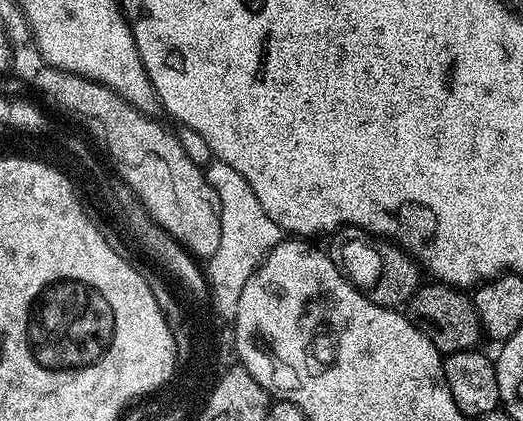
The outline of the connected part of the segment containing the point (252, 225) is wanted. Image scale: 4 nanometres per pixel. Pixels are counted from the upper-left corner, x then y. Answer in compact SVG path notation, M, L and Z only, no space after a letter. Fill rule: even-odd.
M214 159L205 166L204 172L206 181L218 196L218 207L222 211L220 247L216 247L216 255L212 255L204 265L206 284L209 286L208 301L218 301L218 309L222 309L226 317L234 317L244 283L258 270L266 255L283 241L284 230L273 221L268 211L264 211L264 207L260 207L256 191L248 187L248 179L244 179L240 171Z

